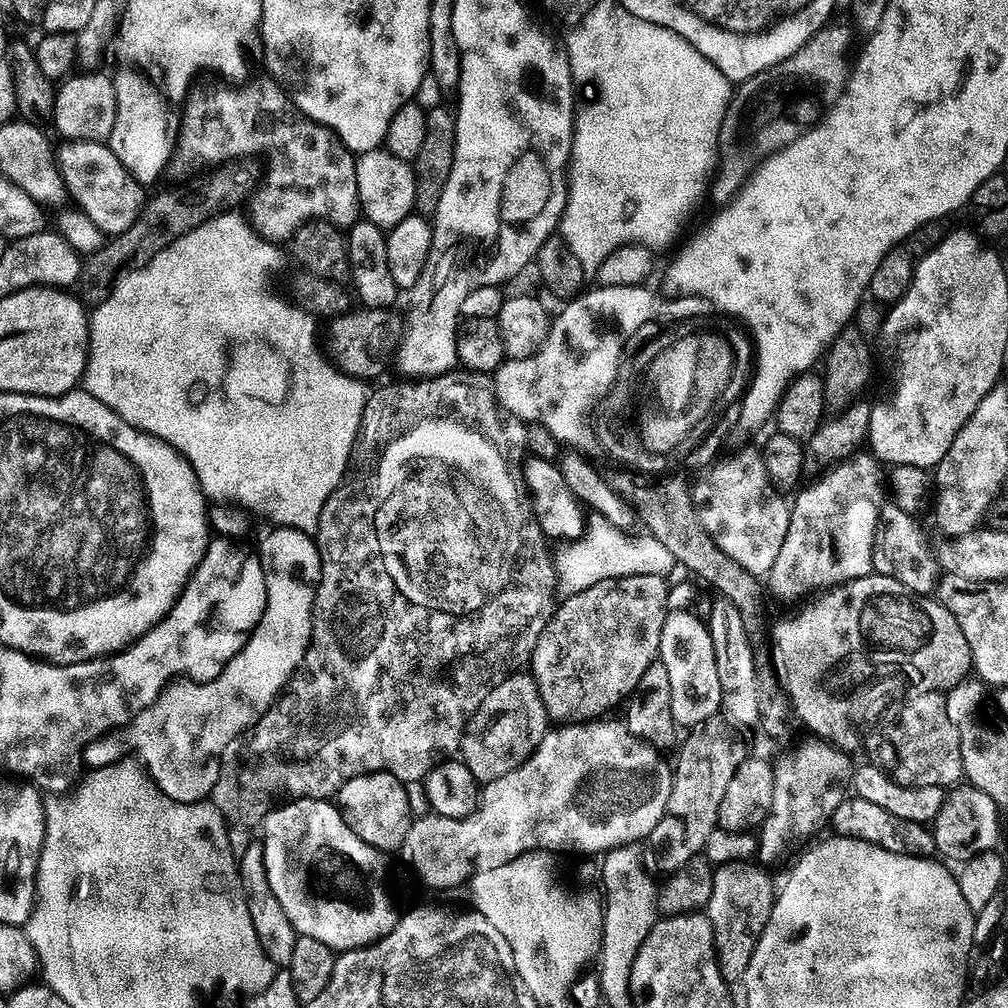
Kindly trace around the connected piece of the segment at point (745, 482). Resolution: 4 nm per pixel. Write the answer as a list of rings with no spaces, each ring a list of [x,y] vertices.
[[[759,447],[740,448],[733,456],[719,459],[712,467],[690,488],[698,522],[702,522],[706,534],[714,538],[722,554],[730,554],[738,566],[758,578],[767,577],[774,566],[774,558],[778,558],[778,550],[782,550],[782,538],[786,538],[789,501],[770,482]]]

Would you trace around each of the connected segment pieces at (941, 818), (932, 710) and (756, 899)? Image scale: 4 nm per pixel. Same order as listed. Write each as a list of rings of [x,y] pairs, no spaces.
[[[964,782],[953,787],[947,793],[938,810],[935,820],[931,821],[930,831],[936,843],[936,852],[945,861],[963,862],[969,860],[976,852],[991,851],[1000,840],[1001,809],[990,798],[990,794],[982,794],[982,790]]]
[[[932,692],[915,703],[902,706],[887,739],[896,751],[896,769],[891,769],[893,780],[902,786],[938,786],[948,790],[964,780],[962,746],[950,714],[946,714],[946,695]]]
[[[734,860],[715,865],[712,880],[713,893],[710,894],[706,915],[716,943],[716,961],[722,978],[730,986],[743,981],[746,966],[754,954],[754,946],[766,930],[774,899],[774,884],[759,863],[747,860]]]

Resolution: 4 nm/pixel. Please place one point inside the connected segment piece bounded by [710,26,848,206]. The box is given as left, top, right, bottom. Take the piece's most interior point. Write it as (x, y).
(768, 111)

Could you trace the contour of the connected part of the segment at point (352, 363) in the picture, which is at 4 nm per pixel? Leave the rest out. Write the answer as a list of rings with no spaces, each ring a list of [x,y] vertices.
[[[360,306],[357,309],[357,312],[341,312],[339,316],[331,317],[327,321],[329,324],[326,355],[347,376],[371,382],[375,376],[383,374],[387,364],[389,367],[402,335],[402,320],[399,315],[395,316],[395,311],[386,308]]]

